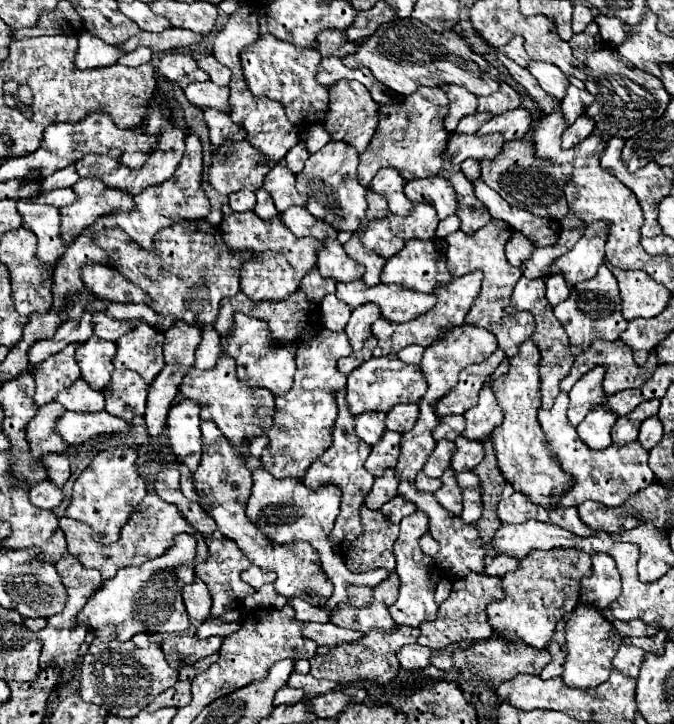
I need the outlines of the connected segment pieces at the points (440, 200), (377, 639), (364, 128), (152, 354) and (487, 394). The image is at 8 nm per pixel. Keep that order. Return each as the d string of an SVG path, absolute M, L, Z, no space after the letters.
M434 176L426 180L410 180L404 192L414 204L432 204L440 220L452 216L458 208L456 192L452 190L450 182L442 176Z
M398 626L392 634L372 630L356 644L336 646L324 656L316 654L310 660L310 674L314 678L326 678L326 680L332 680L332 682L344 682L344 680L352 682L356 678L366 678L366 680L374 680L378 684L390 684L394 680L394 676L398 674L398 670L400 670L396 654L400 652L402 646L414 644L418 640L418 636L420 636L420 630L410 628L410 626Z
M336 82L336 86L330 88L330 108L324 118L324 128L328 130L332 140L342 140L342 142L354 146L358 152L364 152L378 126L378 114L380 114L380 104L376 104L372 100L372 94L368 92L368 88L364 84Z
M142 322L138 328L124 334L118 342L118 352L114 356L114 366L132 370L144 378L146 384L152 384L152 380L160 374L164 368L164 356L162 356L162 344L164 334L150 324Z
M486 382L482 386L478 406L470 408L464 414L464 418L466 418L466 430L462 432L462 436L470 438L470 440L482 442L492 434L492 430L496 426L500 426L500 422L504 420L504 414L502 414L502 408L498 406L498 402L494 398L490 382Z

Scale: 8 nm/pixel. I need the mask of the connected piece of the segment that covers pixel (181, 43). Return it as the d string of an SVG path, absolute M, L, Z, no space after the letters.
M168 28L162 34L140 32L138 36L126 40L126 44L120 44L118 48L126 50L126 52L132 52L132 50L136 50L140 46L146 46L152 52L170 52L170 50L176 50L176 48L194 46L200 40L202 40L202 36L198 36L198 34L190 32L190 30L184 30L184 28Z

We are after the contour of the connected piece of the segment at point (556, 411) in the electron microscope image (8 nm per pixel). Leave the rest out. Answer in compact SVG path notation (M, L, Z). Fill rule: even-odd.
M562 392L556 398L552 410L540 410L538 420L548 438L550 450L558 456L558 462L566 474L574 478L574 486L564 496L556 496L556 506L580 506L586 500L600 502L604 506L620 506L628 500L630 494L650 486L654 482L654 472L648 468L648 452L638 444L632 442L628 446L608 446L604 450L588 448L576 434L576 428L568 424L566 418L568 410L568 394Z

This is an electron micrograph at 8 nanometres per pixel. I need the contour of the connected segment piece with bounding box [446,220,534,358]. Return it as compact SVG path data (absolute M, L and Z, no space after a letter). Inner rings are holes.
M490 220L484 228L480 228L472 236L460 234L460 230L446 236L446 242L448 242L446 264L448 264L450 274L452 276L464 276L464 274L472 274L476 270L480 270L484 274L482 276L482 290L476 296L476 302L472 302L472 310L468 312L466 322L492 332L498 340L498 348L502 348L508 358L512 358L518 352L520 344L526 338L530 338L530 334L534 330L534 318L530 312L516 312L514 316L504 312L504 308L508 306L508 298L512 296L514 284L522 276L522 272L518 268L514 268L506 260L506 254L504 254L504 246L510 240L512 232L514 230L504 220Z

